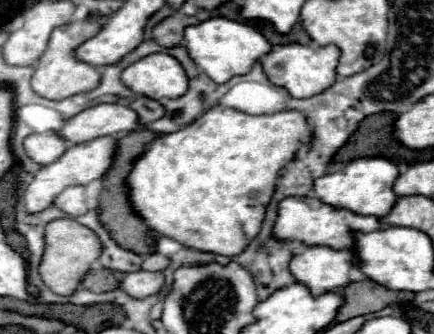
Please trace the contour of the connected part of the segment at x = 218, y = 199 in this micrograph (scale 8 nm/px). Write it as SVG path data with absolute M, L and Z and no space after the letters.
M214 105L190 125L148 143L128 175L128 201L152 231L192 249L236 257L260 231L278 171L310 139L300 111L248 115Z

